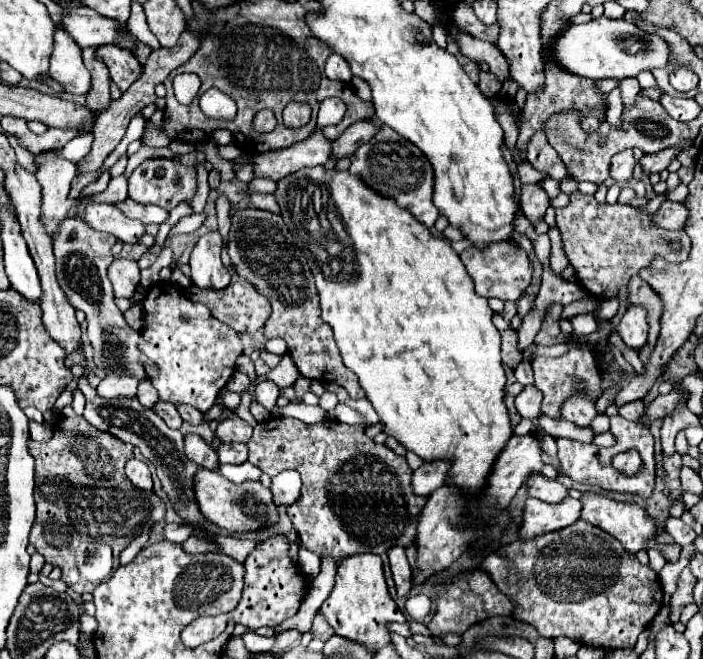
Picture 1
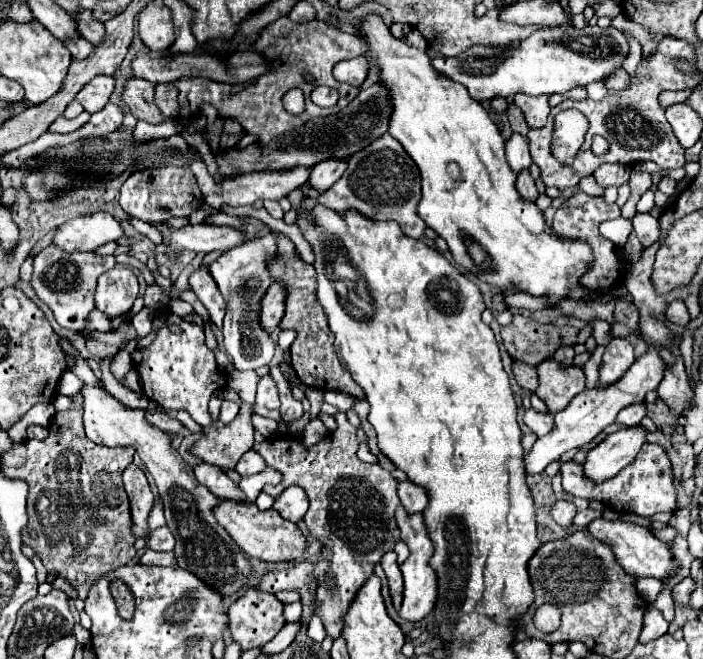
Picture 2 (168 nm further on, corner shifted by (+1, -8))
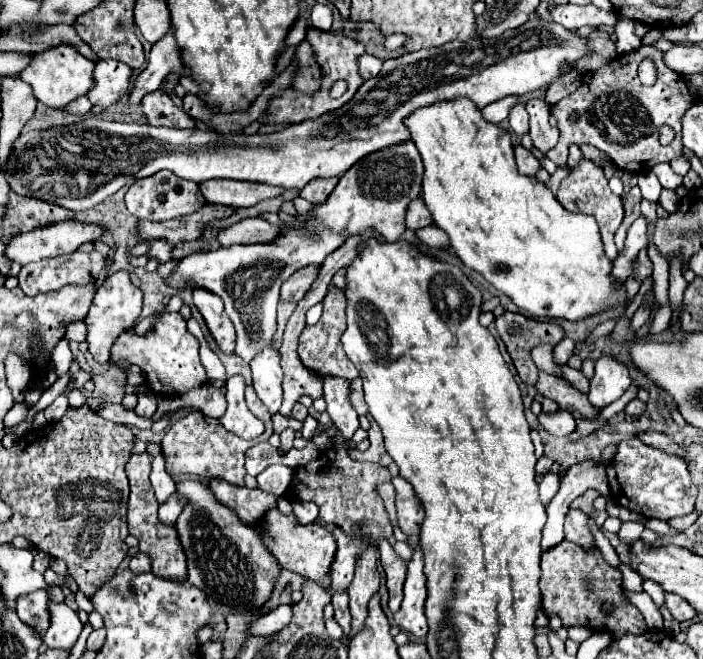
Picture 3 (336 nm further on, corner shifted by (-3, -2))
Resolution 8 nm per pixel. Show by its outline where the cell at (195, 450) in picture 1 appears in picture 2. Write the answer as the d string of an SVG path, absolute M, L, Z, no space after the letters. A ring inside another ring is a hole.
M197 464L195 466L195 478L207 486L217 498L227 498L227 500L245 500L245 496L239 492L235 494L235 482L231 478L227 478L227 474L217 468L217 466L211 466L211 464Z

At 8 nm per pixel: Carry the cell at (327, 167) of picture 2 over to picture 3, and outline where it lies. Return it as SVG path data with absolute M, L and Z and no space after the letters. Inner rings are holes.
M339 178L313 180L313 182L309 182L309 184L299 192L299 196L305 198L307 202L311 202L311 204L321 204L321 202L325 202L325 198L333 192L333 188L337 186L337 180L339 180Z

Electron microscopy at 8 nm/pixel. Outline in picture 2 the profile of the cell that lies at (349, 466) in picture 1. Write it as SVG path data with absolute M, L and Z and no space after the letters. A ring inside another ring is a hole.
M339 412L335 416L335 420L337 420L337 430L327 434L321 442L317 442L313 446L303 446L299 436L293 436L293 434L269 436L261 444L253 446L253 450L265 458L267 468L275 468L283 474L283 480L277 486L267 484L263 490L271 496L277 496L289 484L297 484L297 486L305 488L307 498L309 498L309 510L305 514L305 524L307 524L311 536L315 536L333 556L331 566L329 566L329 572L331 572L329 584L321 584L321 588L317 588L317 612L315 612L315 616L319 616L323 620L325 632L331 640L335 640L339 636L341 626L343 626L341 616L347 610L349 602L353 600L355 592L373 574L373 568L381 560L381 556L385 552L393 550L393 546L399 542L399 534L401 534L397 528L397 522L395 522L395 510L401 504L399 496L397 496L399 480L393 478L379 464L361 462L357 458L357 448L359 448L359 442L355 436L357 428L347 422L343 412Z

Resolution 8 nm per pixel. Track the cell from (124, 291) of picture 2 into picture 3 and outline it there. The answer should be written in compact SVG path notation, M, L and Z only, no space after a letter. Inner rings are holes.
M115 272L111 276L107 276L107 280L99 286L93 304L89 308L89 314L85 318L87 324L87 344L89 344L89 352L93 354L93 358L99 364L111 364L111 356L109 356L109 348L115 342L117 334L121 334L125 328L135 326L139 314L141 314L141 302L143 302L143 294L139 288L135 288L129 280L127 272Z

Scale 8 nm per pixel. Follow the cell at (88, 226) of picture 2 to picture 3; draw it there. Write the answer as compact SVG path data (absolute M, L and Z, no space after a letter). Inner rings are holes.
M69 220L69 222L61 222L61 224L53 224L53 226L45 226L45 228L37 228L31 230L27 234L17 234L13 236L7 246L5 246L5 256L11 262L17 262L21 266L29 264L29 262L39 262L45 258L55 258L61 254L71 254L75 252L83 242L95 242L105 234L105 230L97 224L89 224L89 222L79 222L79 220Z

